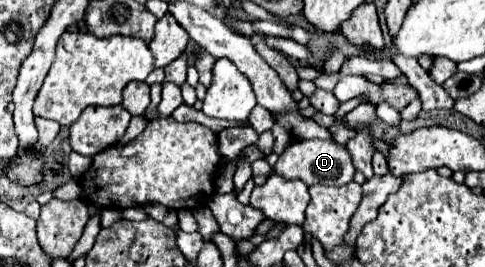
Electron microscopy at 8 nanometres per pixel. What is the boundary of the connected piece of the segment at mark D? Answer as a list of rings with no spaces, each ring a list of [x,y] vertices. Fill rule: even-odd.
[[[305,139],[289,145],[275,165],[275,173],[285,179],[301,179],[307,185],[319,183],[319,185],[345,185],[353,181],[355,167],[351,163],[351,155],[343,145],[337,145],[329,139]]]

